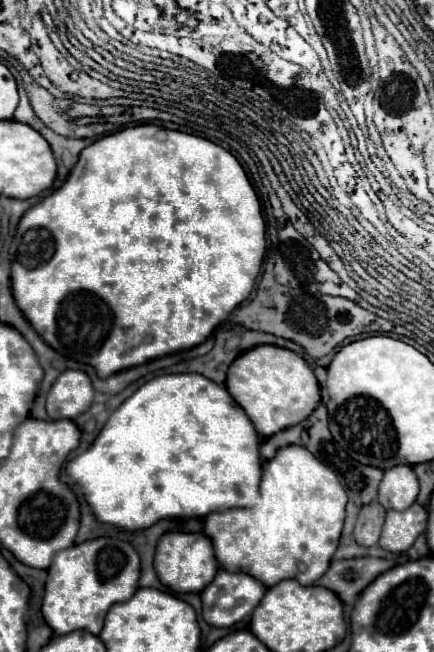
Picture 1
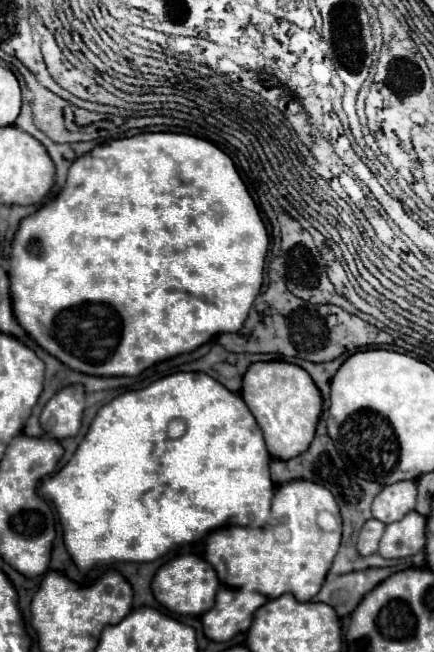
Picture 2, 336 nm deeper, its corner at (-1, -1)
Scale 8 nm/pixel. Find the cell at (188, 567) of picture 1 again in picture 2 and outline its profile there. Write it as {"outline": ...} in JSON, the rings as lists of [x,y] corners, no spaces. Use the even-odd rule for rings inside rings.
{"outline":[[[194,554],[178,556],[164,564],[154,580],[152,580],[152,594],[154,598],[170,612],[182,614],[182,616],[202,616],[210,606],[214,606],[214,594],[220,588],[218,576],[214,574],[214,568],[204,560]]]}

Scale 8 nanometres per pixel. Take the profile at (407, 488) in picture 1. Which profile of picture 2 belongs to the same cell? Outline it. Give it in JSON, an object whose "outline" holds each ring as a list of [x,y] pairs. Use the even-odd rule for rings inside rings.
{"outline":[[[404,480],[384,486],[372,502],[372,516],[384,524],[402,520],[416,504],[416,482]]]}

